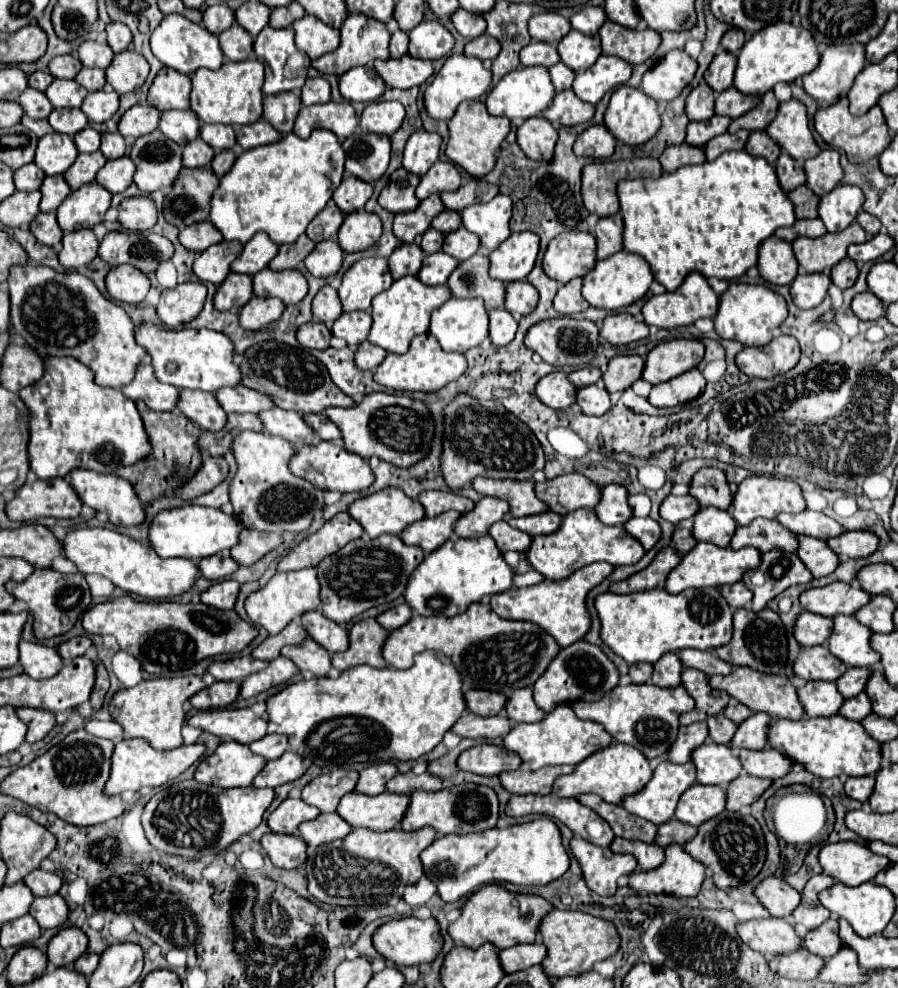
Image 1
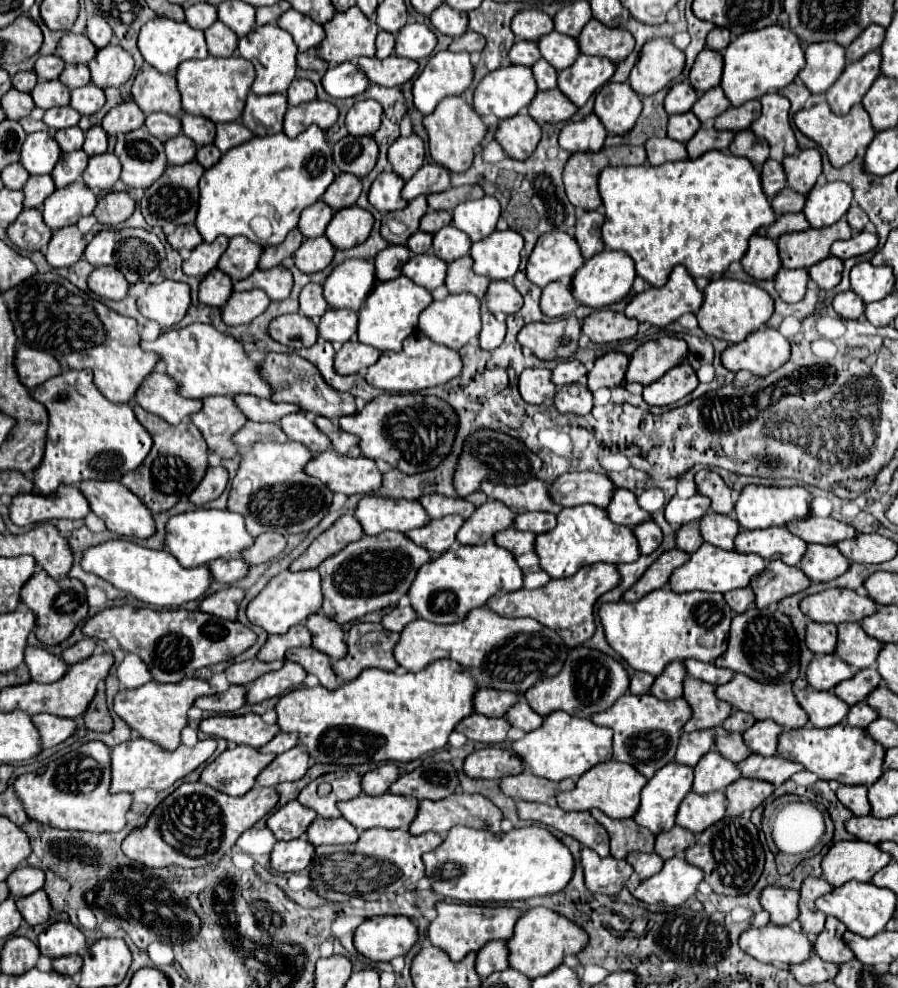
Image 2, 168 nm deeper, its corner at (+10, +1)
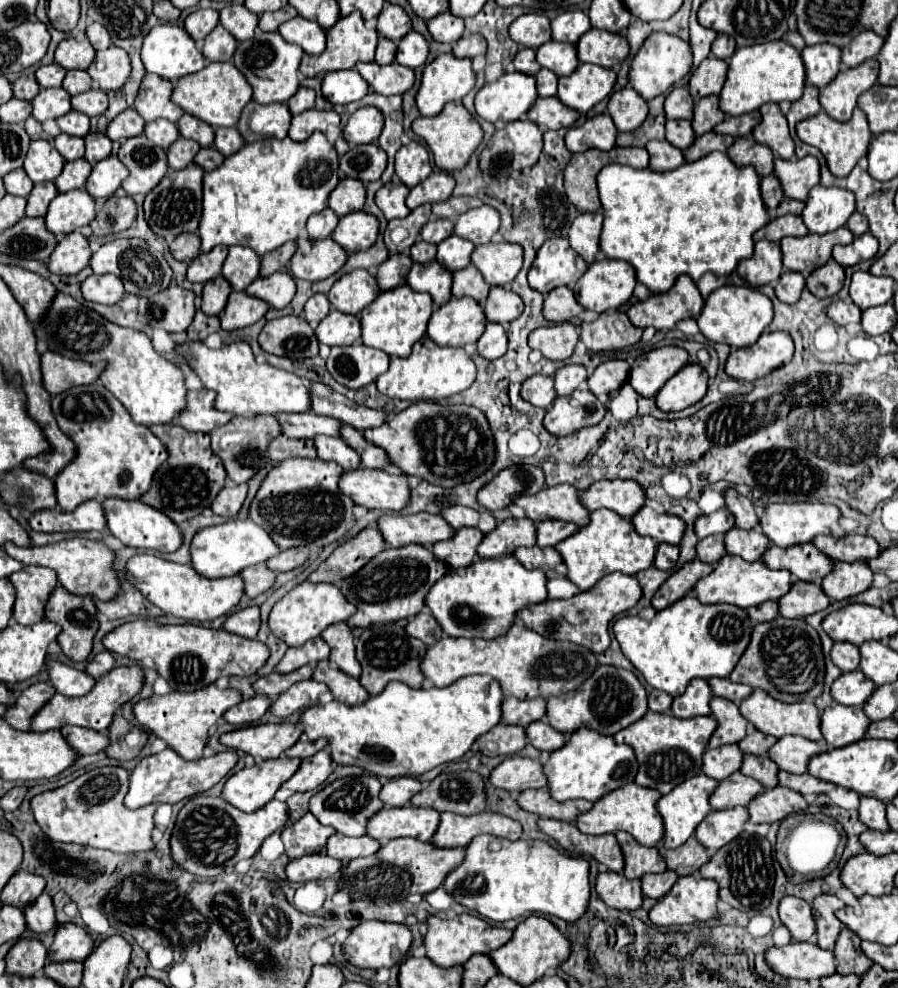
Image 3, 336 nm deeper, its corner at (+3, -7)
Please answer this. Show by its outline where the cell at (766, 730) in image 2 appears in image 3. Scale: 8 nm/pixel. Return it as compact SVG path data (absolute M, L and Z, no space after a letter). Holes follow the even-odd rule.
M781 737L769 751L769 757L779 765L779 769L795 773L795 775L803 775L807 773L807 765L815 755L821 755L829 751L829 747L825 743L815 743L809 739L801 739L801 737Z

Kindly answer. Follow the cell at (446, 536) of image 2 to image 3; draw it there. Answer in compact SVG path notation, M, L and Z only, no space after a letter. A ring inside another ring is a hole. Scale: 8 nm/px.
M459 529L449 543L437 543L433 553L451 569L465 569L477 559L477 545L483 541L485 533L479 529Z

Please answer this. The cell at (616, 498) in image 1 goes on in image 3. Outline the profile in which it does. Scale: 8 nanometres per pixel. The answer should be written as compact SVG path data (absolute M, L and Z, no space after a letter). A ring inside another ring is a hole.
M643 507L635 517L631 517L637 533L641 535L651 535L657 543L669 543L669 545L679 545L685 533L685 521L679 519L677 515L659 515L651 507Z

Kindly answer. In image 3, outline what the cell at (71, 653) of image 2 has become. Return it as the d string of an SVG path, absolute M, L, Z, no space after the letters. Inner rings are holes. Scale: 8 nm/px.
M103 651L99 655L95 655L95 659L87 665L87 673L93 675L95 679L107 675L111 669L115 667L115 661L113 661L113 655L109 651Z

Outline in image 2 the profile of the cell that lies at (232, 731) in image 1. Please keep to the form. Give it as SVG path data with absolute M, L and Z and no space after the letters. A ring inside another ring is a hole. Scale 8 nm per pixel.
M256 713L246 715L214 715L200 721L200 729L206 735L216 735L236 745L262 747L278 733L276 725L268 725Z

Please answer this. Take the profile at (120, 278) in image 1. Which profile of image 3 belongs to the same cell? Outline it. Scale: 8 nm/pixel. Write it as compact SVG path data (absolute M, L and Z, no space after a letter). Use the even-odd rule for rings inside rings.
M91 275L81 283L81 295L91 303L115 305L123 293L125 289L121 287L121 279L115 275Z

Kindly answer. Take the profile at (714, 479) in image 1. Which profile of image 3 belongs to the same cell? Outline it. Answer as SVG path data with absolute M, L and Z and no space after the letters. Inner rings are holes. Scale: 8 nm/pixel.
M729 489L725 493L725 501L727 501L727 507L733 513L739 529L755 529L759 525L759 517L755 513L755 507L747 497L739 495L735 489Z

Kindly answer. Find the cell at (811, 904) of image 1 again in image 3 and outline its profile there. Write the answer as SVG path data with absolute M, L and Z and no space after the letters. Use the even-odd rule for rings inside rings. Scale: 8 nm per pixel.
M819 895L813 901L813 917L817 923L817 945L821 945L827 951L833 951L835 941L839 937L839 931L843 927L843 923L837 919L835 911L843 909L845 903L841 899L837 899L835 895Z

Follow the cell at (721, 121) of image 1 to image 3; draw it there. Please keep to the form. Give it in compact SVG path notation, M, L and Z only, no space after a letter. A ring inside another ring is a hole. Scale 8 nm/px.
M667 121L665 123L665 137L677 149L685 151L695 139L693 129L691 129L691 121Z

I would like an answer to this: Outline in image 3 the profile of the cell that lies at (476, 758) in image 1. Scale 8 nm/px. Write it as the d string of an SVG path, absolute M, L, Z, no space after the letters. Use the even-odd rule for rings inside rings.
M509 757L491 773L491 785L505 791L525 791L525 789L543 789L547 787L547 777L543 767L535 759Z

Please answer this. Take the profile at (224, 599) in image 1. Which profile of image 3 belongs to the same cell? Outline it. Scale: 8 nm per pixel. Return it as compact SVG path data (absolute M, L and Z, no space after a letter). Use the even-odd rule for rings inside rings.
M247 607L243 611L233 613L231 617L227 617L225 625L223 625L229 633L235 633L239 637L245 639L255 639L259 627L261 627L261 617L259 617L259 607Z

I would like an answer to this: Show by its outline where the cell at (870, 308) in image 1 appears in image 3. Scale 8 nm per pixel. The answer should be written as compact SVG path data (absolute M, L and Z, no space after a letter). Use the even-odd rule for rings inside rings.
M835 299L827 309L825 309L827 317L841 327L847 327L851 323L859 323L861 321L861 309L853 303L853 301L843 301L843 299Z

